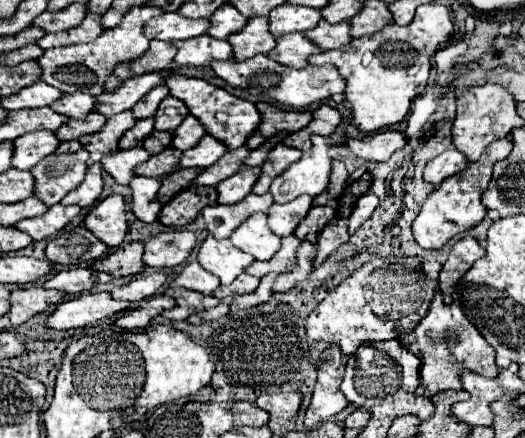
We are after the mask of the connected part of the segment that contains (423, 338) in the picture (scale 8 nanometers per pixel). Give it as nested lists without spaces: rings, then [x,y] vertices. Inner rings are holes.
[[[436,292],[426,318],[410,334],[402,334],[398,340],[402,342],[406,350],[414,352],[422,362],[434,364],[434,370],[436,366],[440,368],[440,364],[444,366],[444,380],[422,380],[422,388],[426,390],[428,398],[432,398],[434,394],[446,388],[462,390],[462,384],[460,384],[462,370],[474,370],[476,374],[482,374],[486,378],[496,378],[500,372],[498,366],[494,364],[494,358],[496,358],[494,348],[484,340],[484,336],[476,330],[476,326],[466,318],[460,304],[458,302],[454,302],[452,306],[444,304],[440,292]],[[448,368],[450,368],[450,374],[448,374]]]

